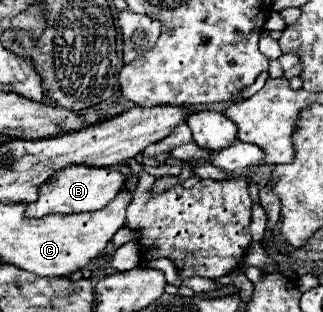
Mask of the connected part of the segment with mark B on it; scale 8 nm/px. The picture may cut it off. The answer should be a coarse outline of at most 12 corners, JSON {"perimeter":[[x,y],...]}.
{"perimeter":[[69,166],[27,216],[101,210],[125,190],[117,168]]}

